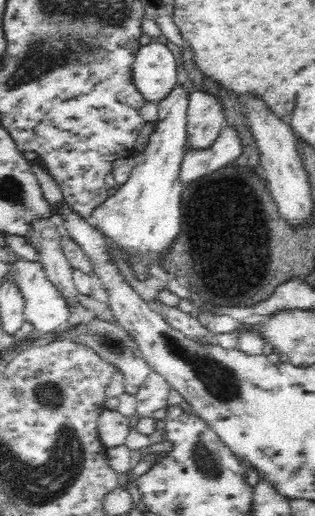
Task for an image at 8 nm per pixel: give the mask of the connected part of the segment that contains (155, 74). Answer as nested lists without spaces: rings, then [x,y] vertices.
[[[144,39],[135,55],[134,83],[149,101],[164,97],[176,83],[176,57],[166,43]]]

